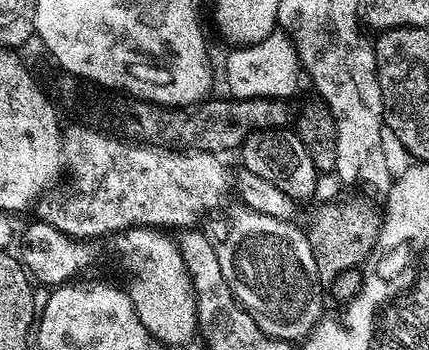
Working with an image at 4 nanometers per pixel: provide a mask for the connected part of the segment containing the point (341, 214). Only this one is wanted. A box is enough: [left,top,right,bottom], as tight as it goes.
[306,202,380,284]

